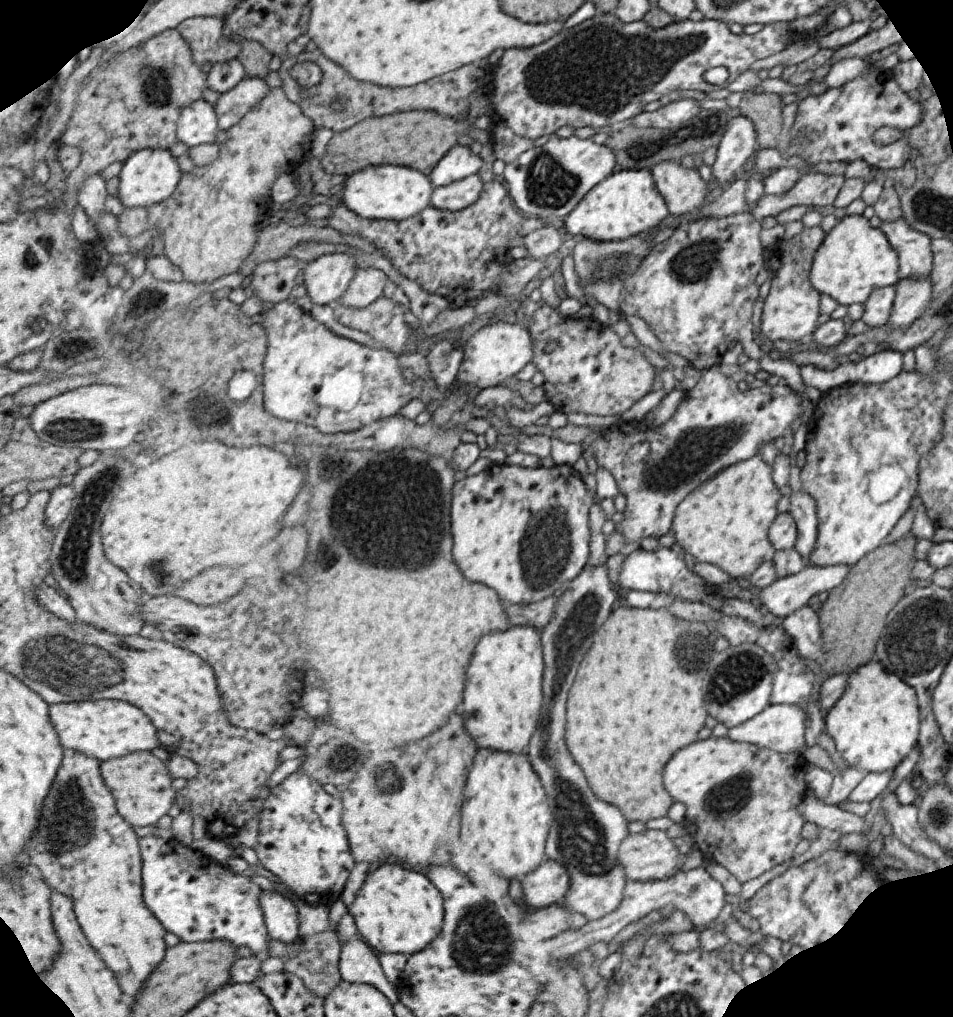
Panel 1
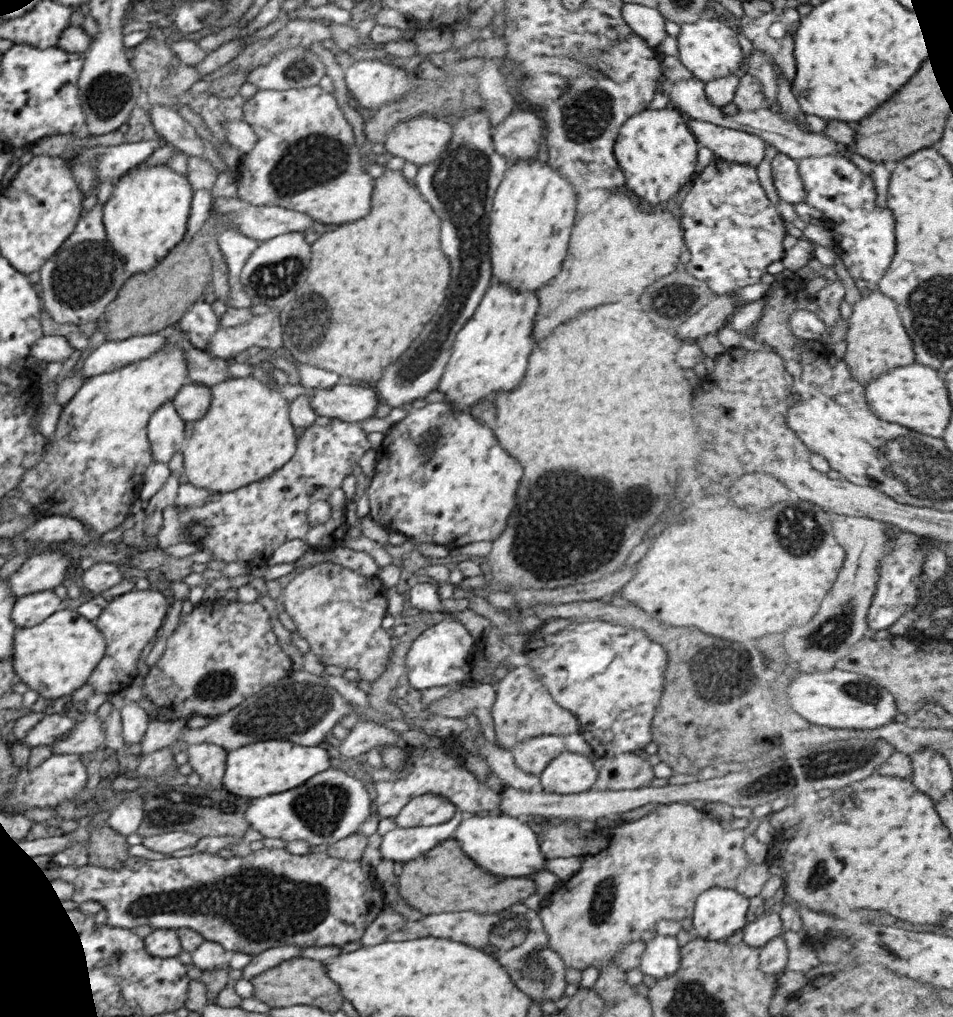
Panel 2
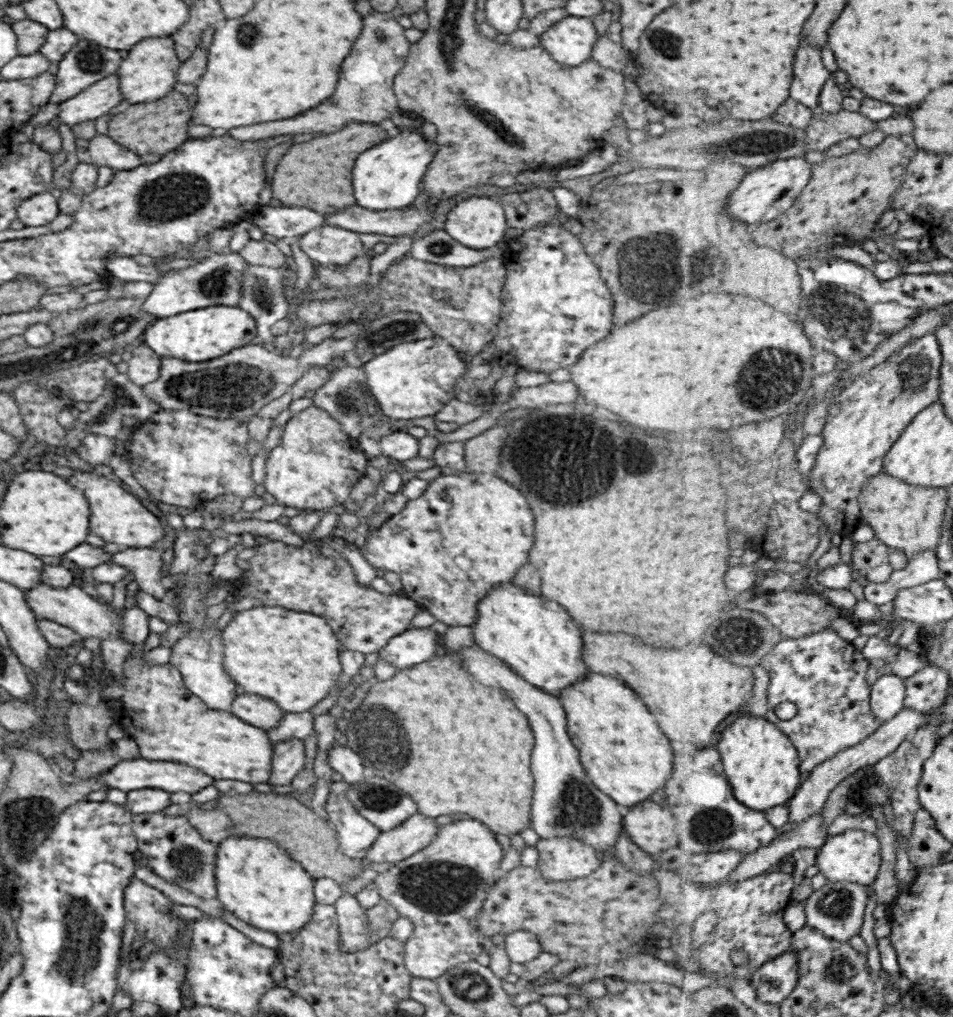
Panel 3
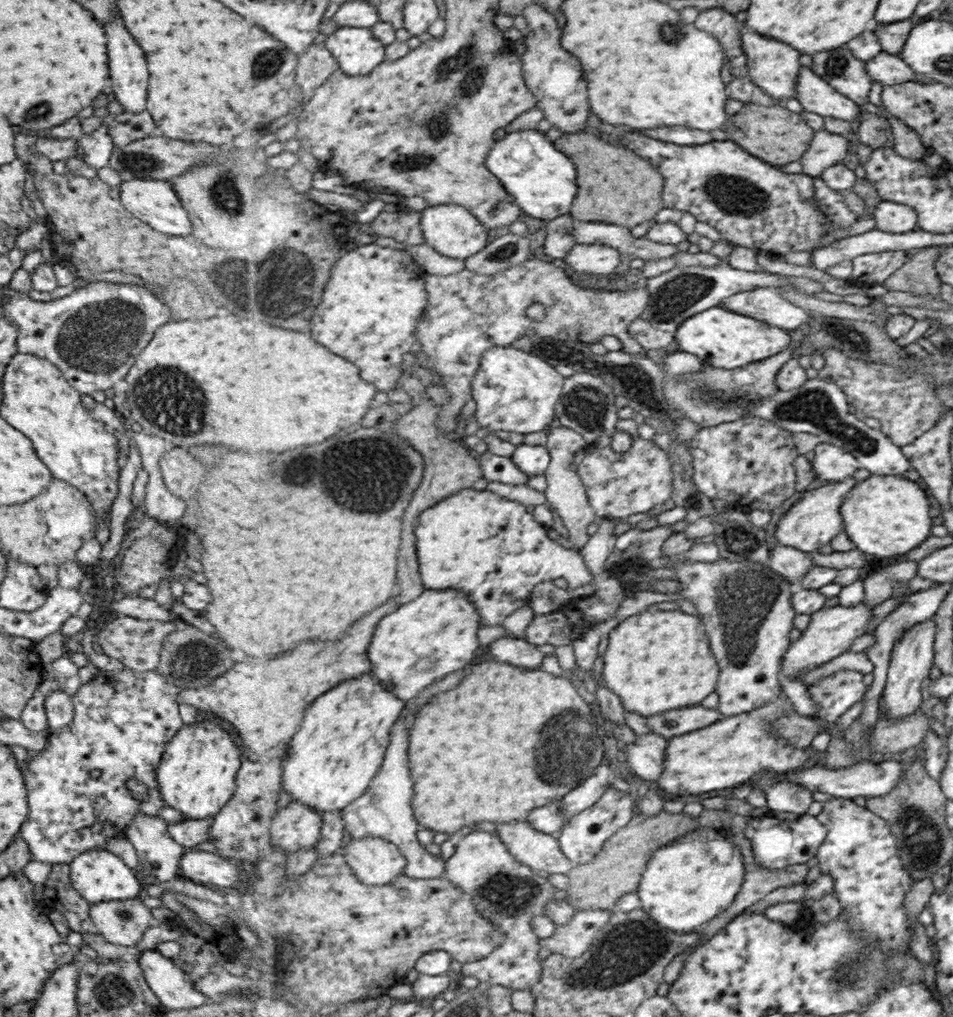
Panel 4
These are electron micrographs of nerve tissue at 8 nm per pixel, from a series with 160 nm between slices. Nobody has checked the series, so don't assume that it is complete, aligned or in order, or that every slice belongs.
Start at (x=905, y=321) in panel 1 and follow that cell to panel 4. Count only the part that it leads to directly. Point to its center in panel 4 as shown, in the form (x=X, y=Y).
(x=833, y=630)

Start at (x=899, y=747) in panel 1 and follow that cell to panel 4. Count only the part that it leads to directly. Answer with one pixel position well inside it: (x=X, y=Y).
(x=684, y=886)

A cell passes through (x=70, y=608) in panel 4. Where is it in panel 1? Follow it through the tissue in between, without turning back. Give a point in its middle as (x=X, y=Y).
(x=198, y=899)

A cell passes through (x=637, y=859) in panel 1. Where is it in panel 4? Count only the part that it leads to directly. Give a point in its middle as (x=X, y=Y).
(x=378, y=862)

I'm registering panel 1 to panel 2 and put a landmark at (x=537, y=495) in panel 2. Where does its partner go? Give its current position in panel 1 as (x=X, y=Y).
(x=421, y=537)

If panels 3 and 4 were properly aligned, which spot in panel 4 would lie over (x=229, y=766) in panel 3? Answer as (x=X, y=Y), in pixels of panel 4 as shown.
(x=720, y=774)

